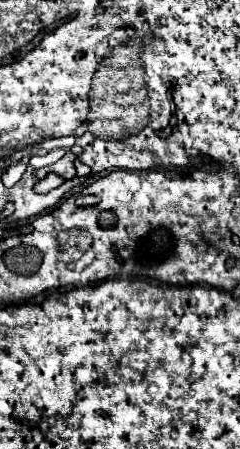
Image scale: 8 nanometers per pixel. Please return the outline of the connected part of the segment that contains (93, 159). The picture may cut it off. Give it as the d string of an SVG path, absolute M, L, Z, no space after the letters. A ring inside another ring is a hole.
M87 131L76 138L76 144L83 149L78 159L91 168L91 174L115 168L130 170L129 157L132 157L132 148L128 147L128 137L124 140L106 141Z

